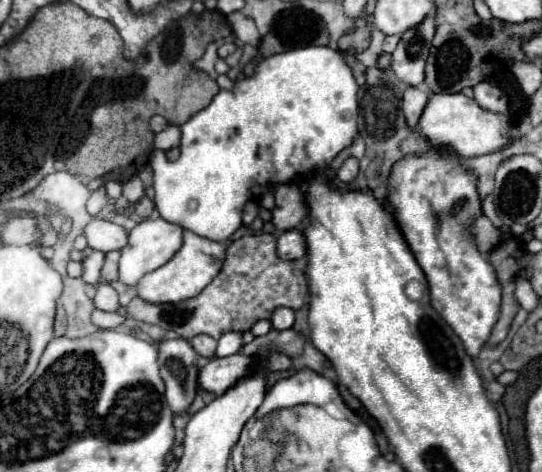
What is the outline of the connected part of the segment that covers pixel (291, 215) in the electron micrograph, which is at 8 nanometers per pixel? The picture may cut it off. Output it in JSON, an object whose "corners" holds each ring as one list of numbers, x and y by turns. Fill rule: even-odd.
{"corners":[[279,185,275,191,275,205,273,225,281,231,295,229,309,213,305,195,297,185]]}

